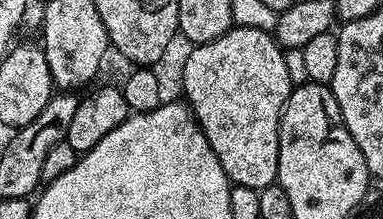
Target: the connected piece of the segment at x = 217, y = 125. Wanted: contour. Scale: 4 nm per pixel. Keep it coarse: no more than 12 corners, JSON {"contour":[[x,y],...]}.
{"contour":[[234,26],[184,97],[234,186],[277,181],[285,50]]}

